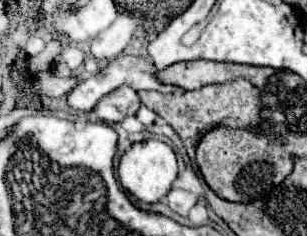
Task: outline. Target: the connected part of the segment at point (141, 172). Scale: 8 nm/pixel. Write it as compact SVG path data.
M146 139L146 141L134 143L120 157L120 163L118 163L118 177L120 177L122 187L144 203L160 201L172 189L172 181L176 179L176 175L178 175L178 163L176 163L176 155L174 155L172 147L166 145L164 141L156 141L156 139Z

